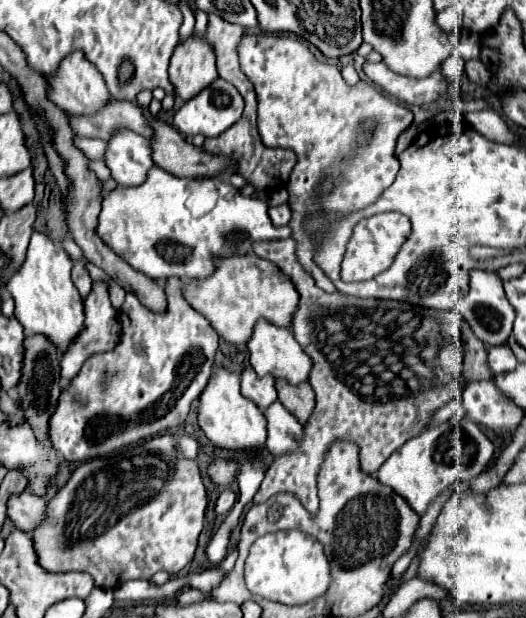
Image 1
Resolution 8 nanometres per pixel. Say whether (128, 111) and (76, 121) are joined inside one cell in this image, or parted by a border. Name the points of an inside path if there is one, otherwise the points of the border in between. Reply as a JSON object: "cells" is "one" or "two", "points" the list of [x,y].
{"cells":"one","points":[[125,109],[98,118]]}

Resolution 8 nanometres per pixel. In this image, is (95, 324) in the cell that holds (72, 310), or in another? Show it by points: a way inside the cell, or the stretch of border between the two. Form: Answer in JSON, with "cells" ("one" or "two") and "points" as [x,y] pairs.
{"cells":"two","points":[[60,356],[64,355],[71,345],[75,345],[76,338],[78,338],[80,332],[84,331],[84,299]]}

